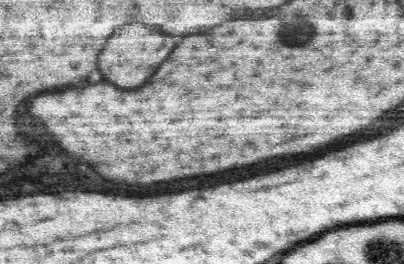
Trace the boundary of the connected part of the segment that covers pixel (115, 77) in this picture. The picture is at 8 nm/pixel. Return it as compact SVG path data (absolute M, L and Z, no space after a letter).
M129 24L119 28L107 42L105 50L99 56L99 68L103 72L103 78L119 88L137 88L145 84L149 76L157 72L161 62L169 58L173 48L177 46L175 36L161 34L155 28L149 28L147 24Z

